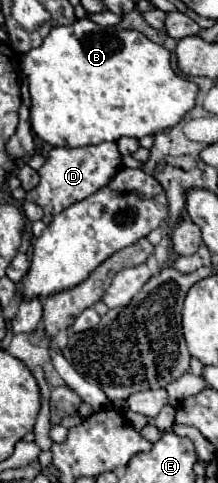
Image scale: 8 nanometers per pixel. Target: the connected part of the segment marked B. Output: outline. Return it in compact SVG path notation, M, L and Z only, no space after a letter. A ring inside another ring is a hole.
M89 19L75 21L69 27L53 27L51 33L43 39L43 43L39 47L31 49L29 53L25 53L21 57L21 69L27 75L29 93L31 93L31 109L29 109L31 129L35 131L35 135L39 139L43 139L45 143L55 145L55 147L83 147L83 145L97 145L97 143L103 143L103 141L119 141L121 137L141 139L145 135L155 135L157 131L175 127L183 119L183 115L195 105L195 95L199 91L199 87L193 81L183 79L183 77L173 73L173 69L169 65L169 51L165 47L149 41L145 35L141 35L137 31L125 31L121 27L105 27L103 29L103 27L99 27L97 23L93 23Z

